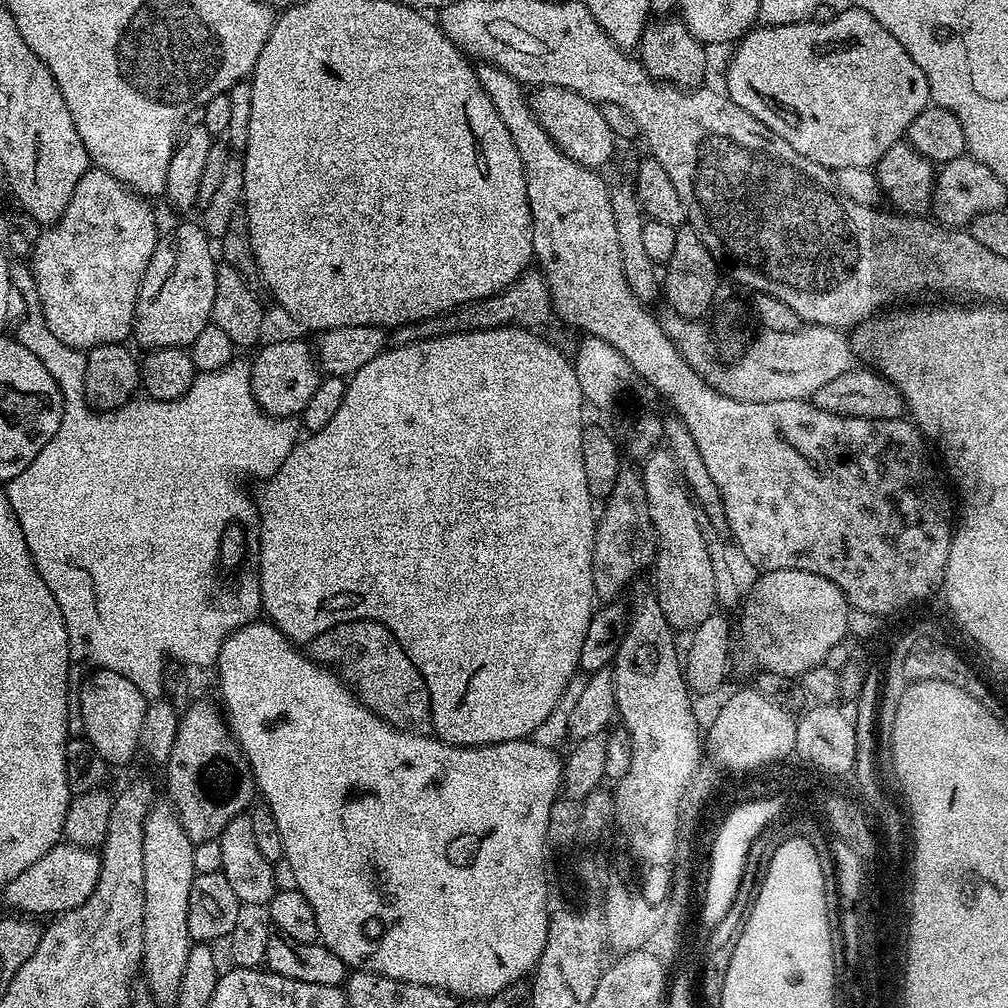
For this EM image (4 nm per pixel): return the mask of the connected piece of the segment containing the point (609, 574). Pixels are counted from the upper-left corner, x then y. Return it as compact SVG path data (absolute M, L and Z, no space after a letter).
M621 471L616 486L612 491L610 499L603 505L604 513L601 511L596 525L596 541L592 551L592 581L596 596L601 601L612 602L616 596L639 572L644 572L653 567L656 559L656 532L652 529L652 519L648 514L648 506L644 503L644 485L639 471Z

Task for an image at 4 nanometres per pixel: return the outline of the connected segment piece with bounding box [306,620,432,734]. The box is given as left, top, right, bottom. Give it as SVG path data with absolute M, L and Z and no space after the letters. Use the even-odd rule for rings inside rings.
M351 620L318 634L306 645L306 652L321 668L336 673L353 696L400 732L424 734L432 722L432 703L426 682L396 641L396 637L375 620Z

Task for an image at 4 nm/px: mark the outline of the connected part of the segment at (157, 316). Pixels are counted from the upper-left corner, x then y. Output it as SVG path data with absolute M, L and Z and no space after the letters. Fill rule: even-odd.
M196 222L180 224L157 239L138 294L134 321L134 340L145 344L145 349L188 348L211 321L218 260L213 245L208 244L209 236Z

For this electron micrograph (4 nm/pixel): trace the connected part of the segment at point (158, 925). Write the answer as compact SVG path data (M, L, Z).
M153 803L144 819L142 834L142 866L146 874L144 893L144 959L142 972L148 989L156 997L157 1005L175 1005L176 995L182 982L182 970L190 947L188 935L188 899L190 886L196 879L192 849L194 842L184 833L180 819L171 803Z

